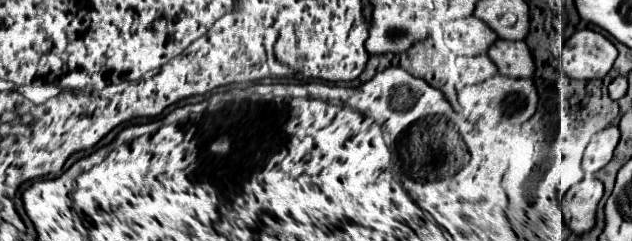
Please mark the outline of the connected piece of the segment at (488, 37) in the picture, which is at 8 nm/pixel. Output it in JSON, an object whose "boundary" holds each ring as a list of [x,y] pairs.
{"boundary":[[[476,16],[452,20],[444,26],[444,42],[446,46],[460,56],[478,56],[486,54],[490,44],[496,40],[496,32],[492,32],[482,20]]]}

